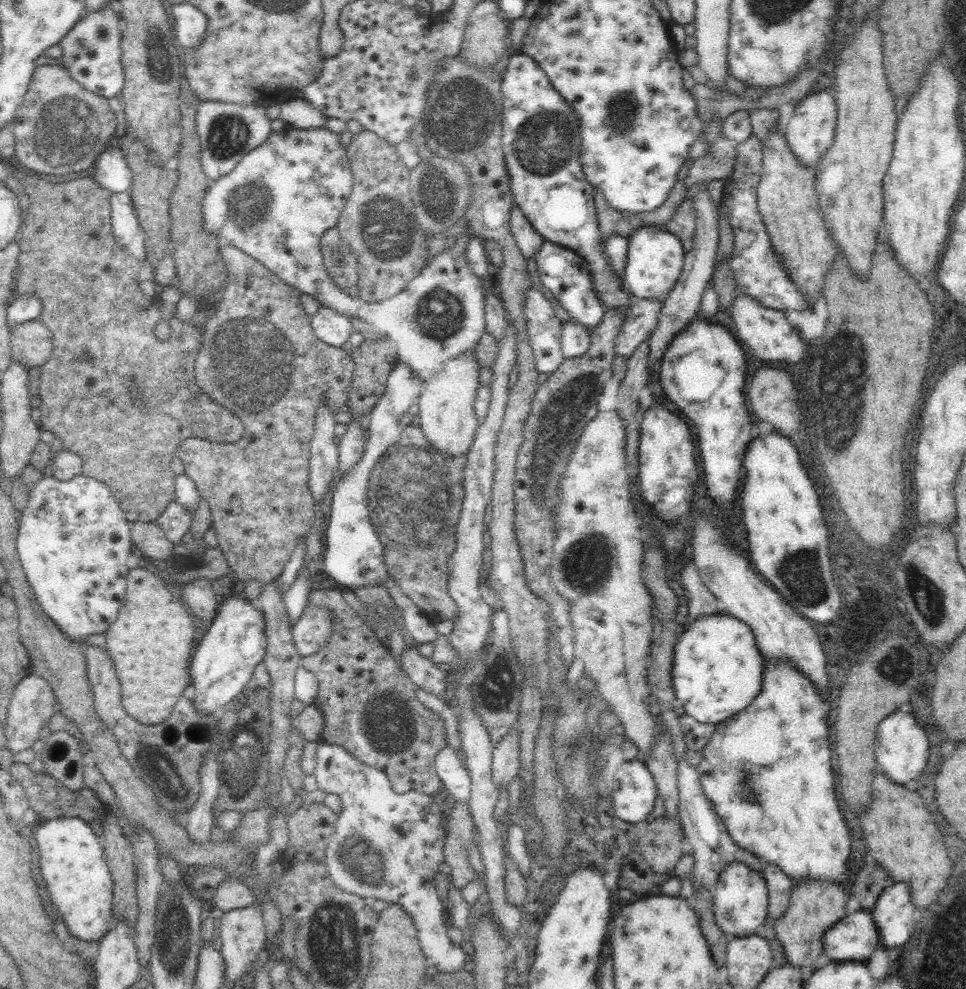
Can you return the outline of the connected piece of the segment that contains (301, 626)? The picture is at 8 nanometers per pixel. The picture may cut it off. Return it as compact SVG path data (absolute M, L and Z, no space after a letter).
M308 604L298 622L291 628L294 646L301 657L323 649L331 633L333 612L327 607Z

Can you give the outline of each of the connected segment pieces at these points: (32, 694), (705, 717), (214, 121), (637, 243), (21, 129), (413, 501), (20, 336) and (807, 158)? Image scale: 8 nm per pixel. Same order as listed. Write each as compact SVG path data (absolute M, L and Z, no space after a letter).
M31 672L16 685L12 700L7 708L7 719L3 723L6 748L12 750L12 755L33 748L40 736L39 730L44 725L48 725L50 717L59 710L58 706L50 683L36 673Z
M726 612L702 615L690 626L686 624L686 629L675 644L671 674L677 703L683 706L685 713L697 721L718 724L734 716L738 710L744 710L758 696L762 686L764 660L756 646L752 629L743 620Z
M206 100L197 104L197 135L201 144L201 167L213 184L220 176L228 174L240 162L240 159L251 150L258 148L272 132L271 118L266 107L260 104L242 104Z
M644 225L628 236L628 258L623 282L634 298L666 300L682 272L686 254L681 240L665 227Z
M58 64L37 66L32 83L10 122L15 136L14 157L30 173L63 175L93 169L105 146L116 141L116 114L108 99L78 83Z
M416 421L410 422L408 425L405 425L405 428L401 433L401 439L392 448L388 448L387 454L382 458L382 461L376 463L377 468L373 470L367 488L370 520L380 541L382 541L382 545L384 545L384 559L389 574L399 582L403 593L407 594L408 598L412 598L413 601L418 603L421 607L426 608L434 620L455 619L459 613L455 600L448 594L447 586L449 583L449 574L451 573L451 556L457 546L457 522L459 520L461 506L463 505L463 498L465 496L465 491L463 490L463 476L466 463L467 455L458 455L453 459L446 458L446 456L442 455L434 445L426 440L424 432L419 424Z
M38 318L18 325L11 334L11 358L20 361L26 368L42 367L53 353L53 342L50 330Z
M820 89L810 93L798 106L794 116L786 126L785 139L792 149L794 156L808 167L816 167L829 150L835 139L837 125L837 106L834 90Z

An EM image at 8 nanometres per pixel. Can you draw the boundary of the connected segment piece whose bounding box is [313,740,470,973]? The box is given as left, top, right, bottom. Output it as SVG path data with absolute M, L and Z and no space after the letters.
M320 740L316 747L316 769L314 777L319 789L325 793L337 794L342 802L341 813L333 824L333 834L325 850L326 872L332 885L340 890L365 900L383 899L396 903L412 916L417 937L429 964L434 964L440 973L458 971L470 965L470 950L456 945L447 934L448 914L436 892L435 878L438 864L444 862L443 848L446 840L445 826L437 805L429 794L413 789L398 794L392 789L387 775L380 770L366 766L354 759L348 751L336 744Z

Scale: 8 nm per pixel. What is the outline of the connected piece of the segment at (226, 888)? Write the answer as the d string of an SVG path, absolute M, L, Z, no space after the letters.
M229 876L218 886L213 900L215 907L224 913L257 903L254 891L246 882Z

